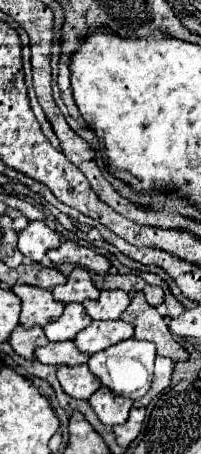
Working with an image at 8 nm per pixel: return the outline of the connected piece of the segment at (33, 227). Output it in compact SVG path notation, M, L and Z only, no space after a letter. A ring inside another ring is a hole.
M29 222L25 230L19 232L19 252L27 256L33 262L41 262L45 252L51 248L57 248L59 244L59 234L51 230L45 222Z

